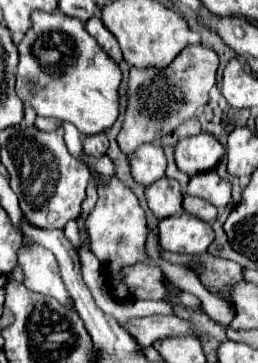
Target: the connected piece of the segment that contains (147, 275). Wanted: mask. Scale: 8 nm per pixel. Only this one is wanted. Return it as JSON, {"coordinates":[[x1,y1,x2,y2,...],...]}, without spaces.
{"coordinates":[[136,264,122,270,122,282,131,288,137,300,163,300,167,296,167,286,163,280,165,274,159,266]]}

